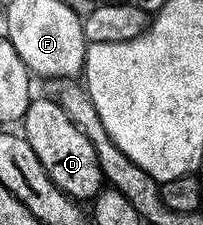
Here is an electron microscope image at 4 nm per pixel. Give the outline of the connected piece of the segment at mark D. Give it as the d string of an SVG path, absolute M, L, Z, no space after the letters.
M36 96L29 103L21 122L21 133L33 147L33 152L41 161L41 166L48 172L49 179L75 201L90 202L100 189L104 188L105 180L98 165L97 152L94 151L93 143L50 96Z

